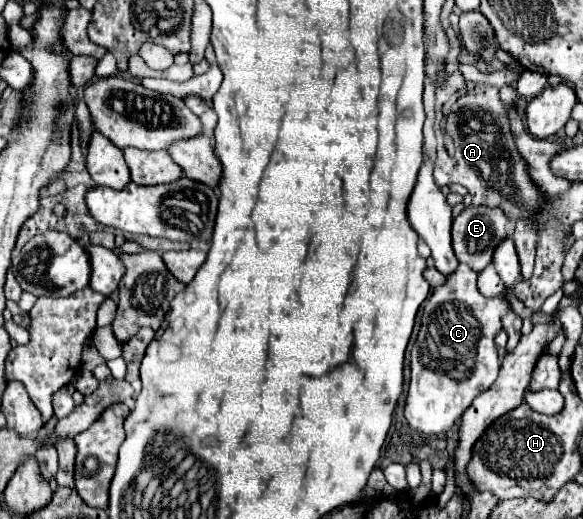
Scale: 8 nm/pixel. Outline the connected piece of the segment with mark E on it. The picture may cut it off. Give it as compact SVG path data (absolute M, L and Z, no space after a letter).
M466 207L452 225L452 249L460 263L466 263L472 271L480 273L486 265L490 265L490 255L494 253L494 243L506 237L506 227L510 219L504 217L502 211L494 211L490 207Z

